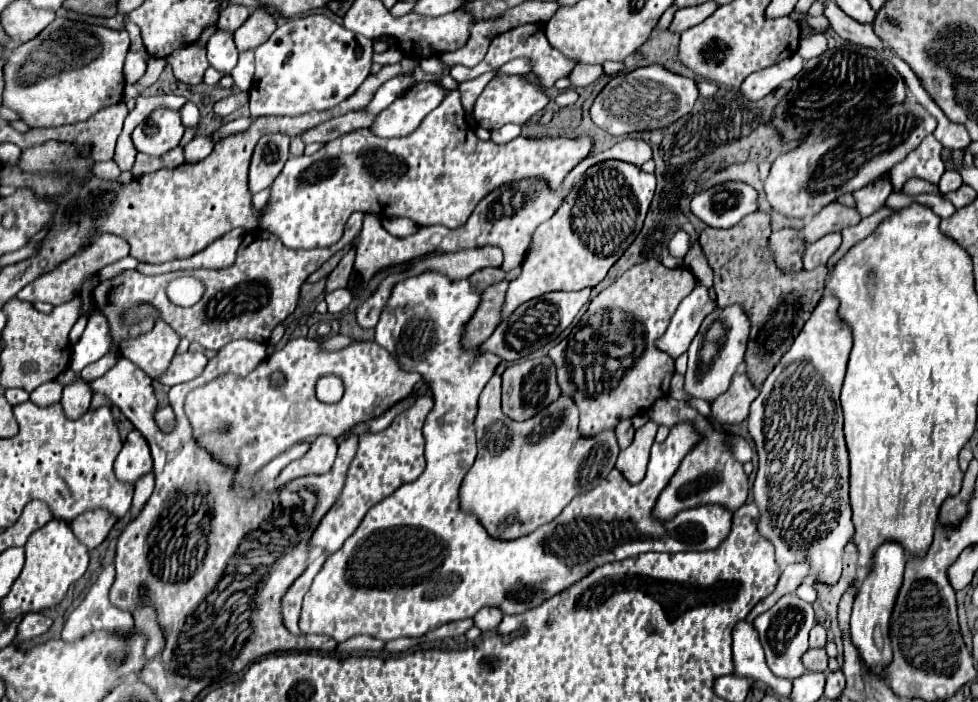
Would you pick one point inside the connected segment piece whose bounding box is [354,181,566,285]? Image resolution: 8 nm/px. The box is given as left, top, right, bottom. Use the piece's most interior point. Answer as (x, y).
(507, 218)

